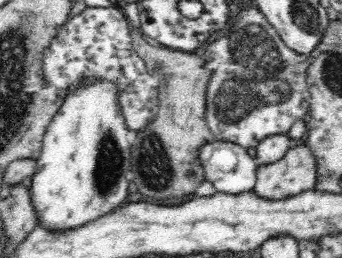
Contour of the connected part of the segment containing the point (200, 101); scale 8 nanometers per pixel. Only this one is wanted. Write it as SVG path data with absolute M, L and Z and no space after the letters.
M131 30L130 38L136 54L145 61L146 69L158 80L158 117L137 131L135 143L131 145L131 171L140 193L154 199L166 201L165 205L178 205L205 180L199 160L203 145L214 142L215 135L207 126L206 87L212 70L204 65L200 53L182 52L163 48L147 40L142 33Z

